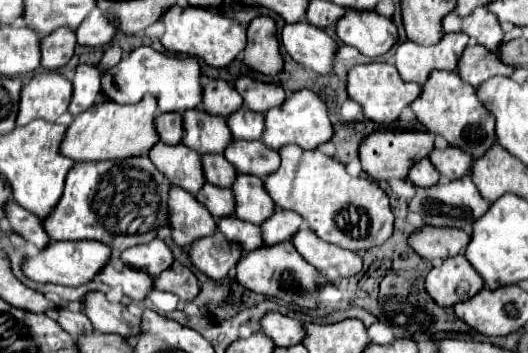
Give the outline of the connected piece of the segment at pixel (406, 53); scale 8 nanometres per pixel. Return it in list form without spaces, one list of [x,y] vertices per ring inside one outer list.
[[[446,33],[434,47],[424,47],[412,41],[396,47],[396,69],[404,81],[426,83],[432,71],[456,71],[464,47],[470,43],[464,33]]]

